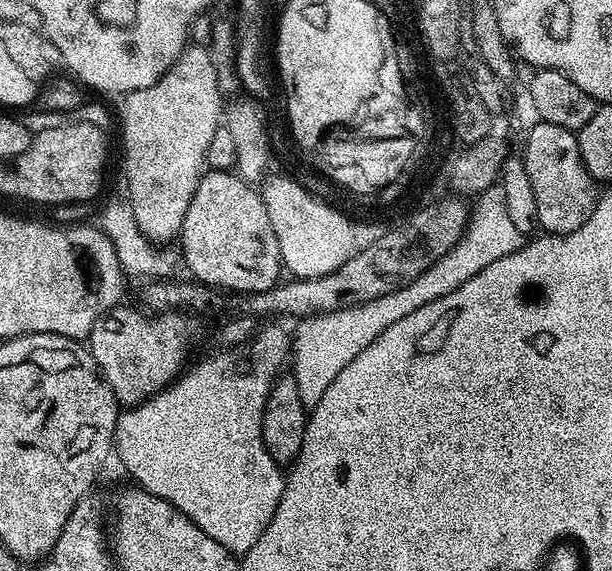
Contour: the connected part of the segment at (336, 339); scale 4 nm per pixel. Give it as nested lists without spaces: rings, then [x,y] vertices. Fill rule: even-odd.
[[[500,186],[486,189],[475,200],[478,201],[469,209],[466,229],[462,231],[456,246],[452,246],[450,252],[445,252],[434,265],[424,270],[420,278],[416,278],[405,288],[397,288],[392,294],[384,294],[372,302],[302,318],[295,323],[298,325],[294,332],[292,328],[292,375],[299,386],[300,400],[307,410],[314,408],[316,402],[324,398],[324,390],[332,386],[336,374],[340,374],[340,370],[344,370],[344,366],[348,366],[348,362],[352,362],[356,354],[372,346],[372,342],[376,342],[376,338],[380,338],[380,334],[384,334],[388,326],[420,310],[420,306],[428,306],[428,302],[436,302],[436,298],[452,294],[452,290],[464,286],[468,278],[480,274],[484,266],[492,266],[492,262],[497,262],[523,247],[524,235],[516,230],[515,223],[508,218],[504,190]]]

